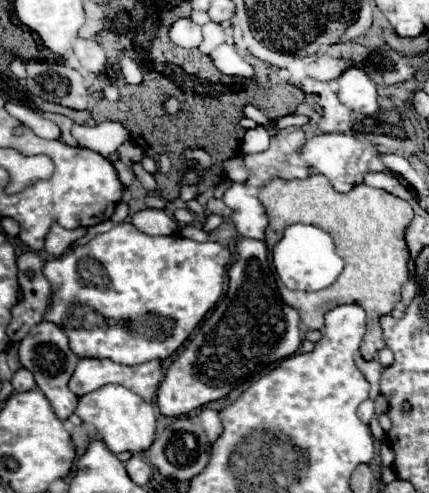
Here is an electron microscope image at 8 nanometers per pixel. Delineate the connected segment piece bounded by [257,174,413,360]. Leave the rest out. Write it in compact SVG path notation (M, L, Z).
M311 174L305 180L275 178L259 188L257 196L269 216L265 232L265 242L269 246L275 246L281 240L283 230L291 224L315 224L331 234L339 256L345 260L341 276L331 286L317 292L295 292L279 284L281 298L299 312L309 330L321 330L323 316L335 306L359 304L367 312L367 334L361 342L361 356L365 360L375 360L377 352L385 346L379 318L389 314L401 300L401 286L409 278L409 250L405 246L403 232L413 220L413 208L405 200L367 184L359 184L351 192L341 194L333 190L323 174Z

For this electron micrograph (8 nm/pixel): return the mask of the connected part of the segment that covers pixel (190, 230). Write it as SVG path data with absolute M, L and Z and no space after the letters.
M183 226L181 236L197 240L197 242L207 242L209 240L209 232L205 232L203 228L197 228L197 226Z

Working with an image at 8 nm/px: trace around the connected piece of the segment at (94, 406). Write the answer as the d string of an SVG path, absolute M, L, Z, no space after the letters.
M107 384L107 386L101 386L101 388L81 396L79 406L75 408L75 414L83 422L89 422L97 428L101 440L107 444L107 448L113 454L121 454L121 452L141 454L141 452L147 452L155 440L157 418L155 418L153 404L145 402L135 392L131 392L123 386L117 386L117 384Z

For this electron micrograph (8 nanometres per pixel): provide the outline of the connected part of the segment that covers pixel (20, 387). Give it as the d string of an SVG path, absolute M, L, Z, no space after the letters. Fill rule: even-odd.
M19 368L15 374L13 374L13 380L11 380L15 392L27 392L27 390L33 390L35 388L35 380L31 376L29 370L25 368Z

